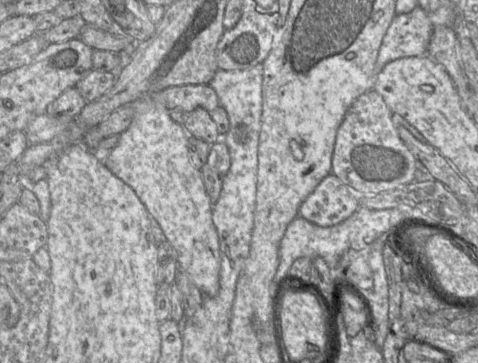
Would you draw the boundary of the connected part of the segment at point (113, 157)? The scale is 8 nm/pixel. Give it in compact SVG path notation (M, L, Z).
M145 96L127 105L134 107L134 118L102 160L115 176L134 190L149 215L158 223L167 242L177 253L179 269L188 275L205 297L213 297L219 291L219 240L212 222L213 205L206 193L201 172L193 167L189 159L187 142L192 136L188 135L184 126L173 121L169 110L160 101Z

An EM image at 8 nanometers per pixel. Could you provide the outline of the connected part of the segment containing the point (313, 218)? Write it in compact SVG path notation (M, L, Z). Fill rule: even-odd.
M330 173L302 202L298 216L320 227L349 218L360 207L360 196Z

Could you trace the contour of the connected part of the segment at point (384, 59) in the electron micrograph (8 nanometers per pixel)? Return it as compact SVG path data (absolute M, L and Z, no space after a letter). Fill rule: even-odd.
M420 6L409 13L395 15L378 51L375 80L385 65L393 60L427 55L432 30L428 15Z

